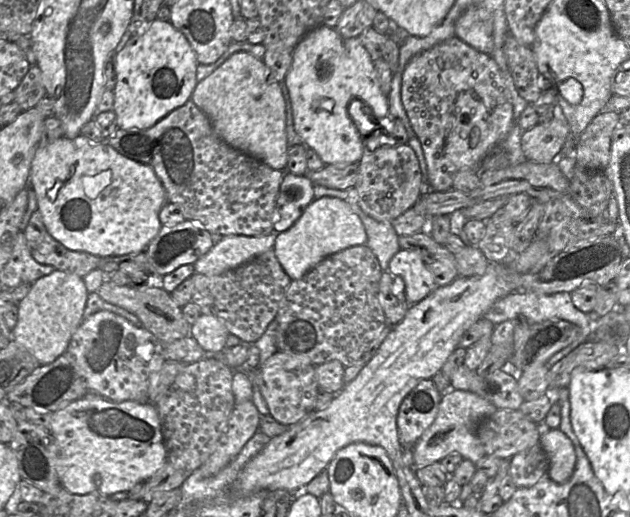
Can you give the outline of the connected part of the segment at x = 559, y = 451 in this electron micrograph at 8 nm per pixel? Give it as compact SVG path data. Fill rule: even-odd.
M557 429L540 435L539 445L548 458L547 476L557 484L567 482L575 469L576 454L569 438Z

